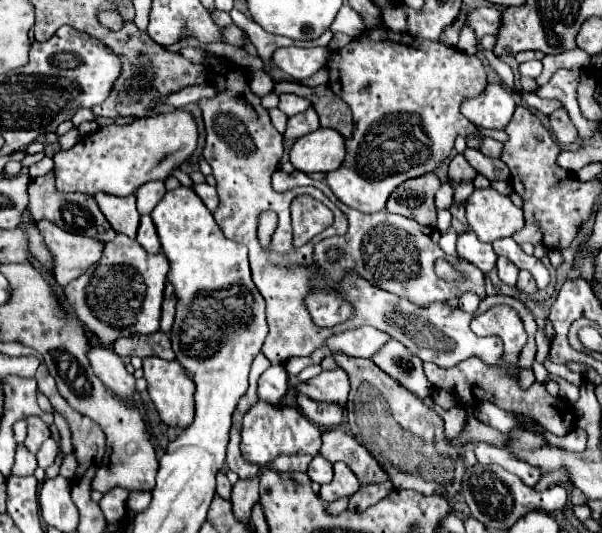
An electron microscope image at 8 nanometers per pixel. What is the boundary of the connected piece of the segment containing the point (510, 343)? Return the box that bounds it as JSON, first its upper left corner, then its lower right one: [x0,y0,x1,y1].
[475,306,527,368]

